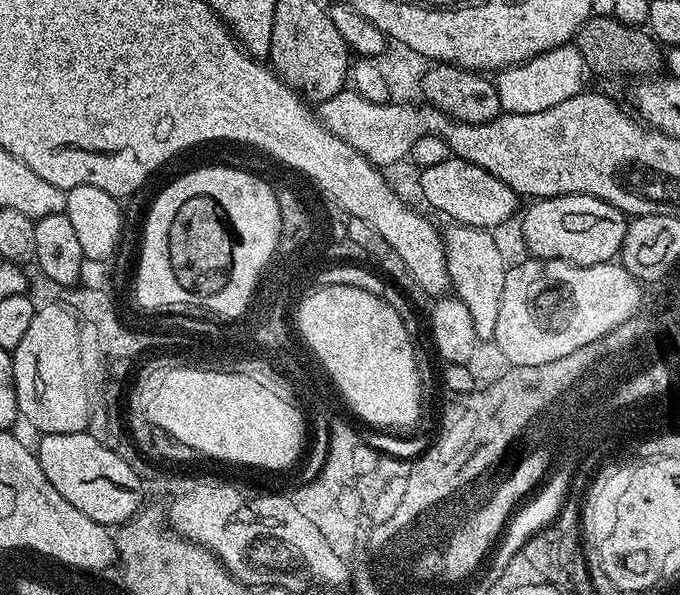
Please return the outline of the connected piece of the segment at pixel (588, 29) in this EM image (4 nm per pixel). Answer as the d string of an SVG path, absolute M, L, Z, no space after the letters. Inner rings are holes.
M593 14L588 21L581 26L574 37L574 45L580 51L583 67L589 73L597 72L600 76L632 76L631 78L648 78L659 73L662 68L662 48L657 44L652 33L643 27L635 28L618 22L610 14Z

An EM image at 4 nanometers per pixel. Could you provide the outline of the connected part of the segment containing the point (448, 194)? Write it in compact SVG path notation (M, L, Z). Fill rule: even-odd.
M449 158L436 165L421 167L420 184L423 203L429 204L436 212L445 212L457 225L496 230L516 212L518 197L502 178L494 178L482 166L474 166L468 160Z

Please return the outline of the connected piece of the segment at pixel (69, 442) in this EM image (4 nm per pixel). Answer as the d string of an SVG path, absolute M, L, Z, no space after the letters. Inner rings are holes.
M88 431L74 434L44 434L34 449L42 474L50 478L50 486L86 518L105 526L125 524L142 507L140 476L126 464L115 448L102 446Z

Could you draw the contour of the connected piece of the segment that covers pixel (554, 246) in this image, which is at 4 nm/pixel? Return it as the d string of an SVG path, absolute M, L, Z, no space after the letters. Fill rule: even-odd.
M586 194L546 196L531 201L524 216L524 244L538 260L565 260L578 266L615 261L626 238L628 220L619 208Z

